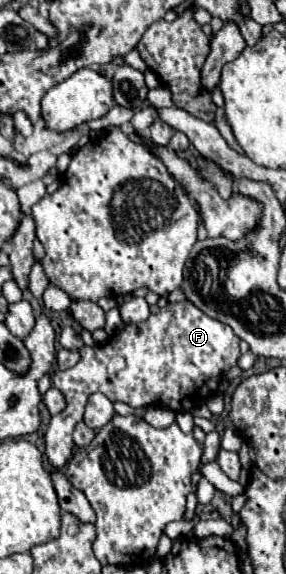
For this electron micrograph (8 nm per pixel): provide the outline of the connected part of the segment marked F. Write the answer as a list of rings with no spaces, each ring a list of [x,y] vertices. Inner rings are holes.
[[[177,301],[159,309],[147,321],[137,325],[125,325],[123,331],[109,337],[105,343],[95,347],[83,345],[79,349],[81,361],[65,371],[53,373],[53,387],[57,387],[67,407],[51,417],[45,433],[47,457],[53,469],[63,469],[73,451],[71,433],[83,419],[89,395],[103,393],[109,401],[123,401],[129,407],[165,407],[175,413],[193,411],[203,405],[219,387],[223,373],[237,365],[239,337],[221,321],[205,317],[193,303]],[[121,357],[125,367],[111,367],[111,361]]]

